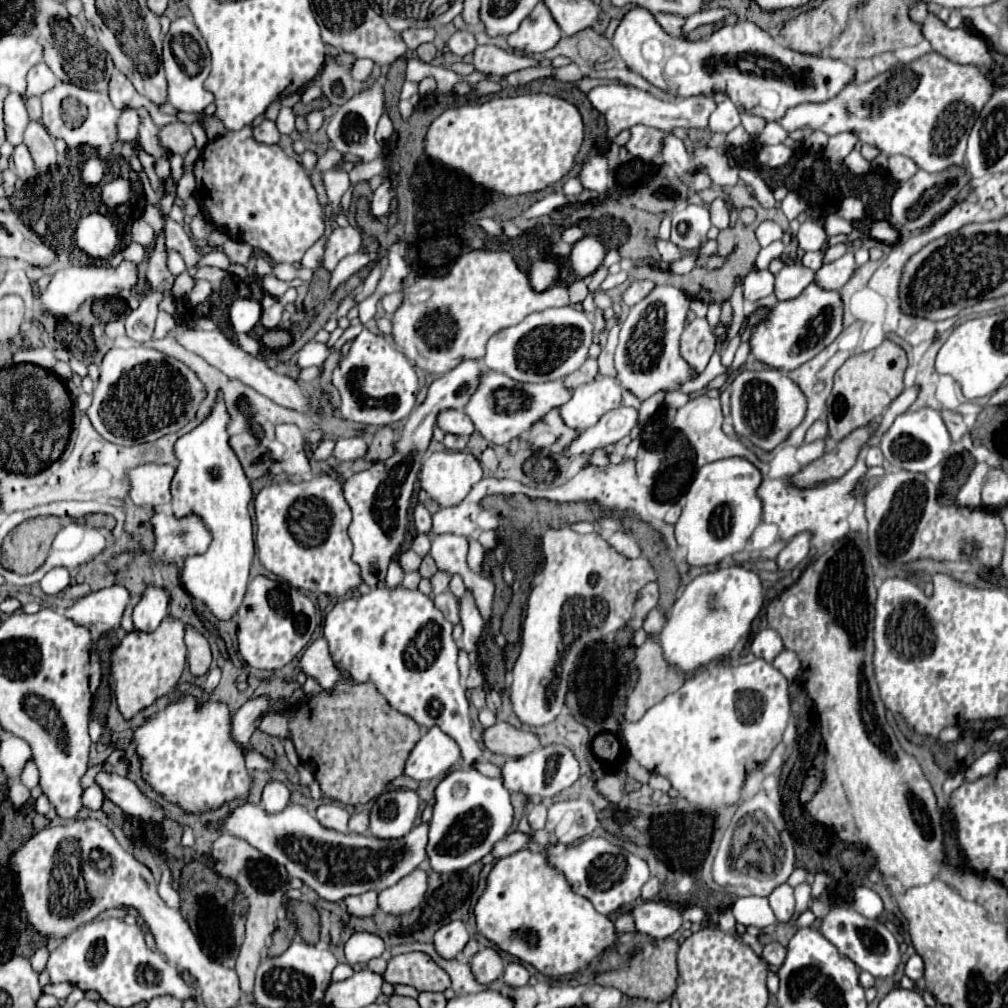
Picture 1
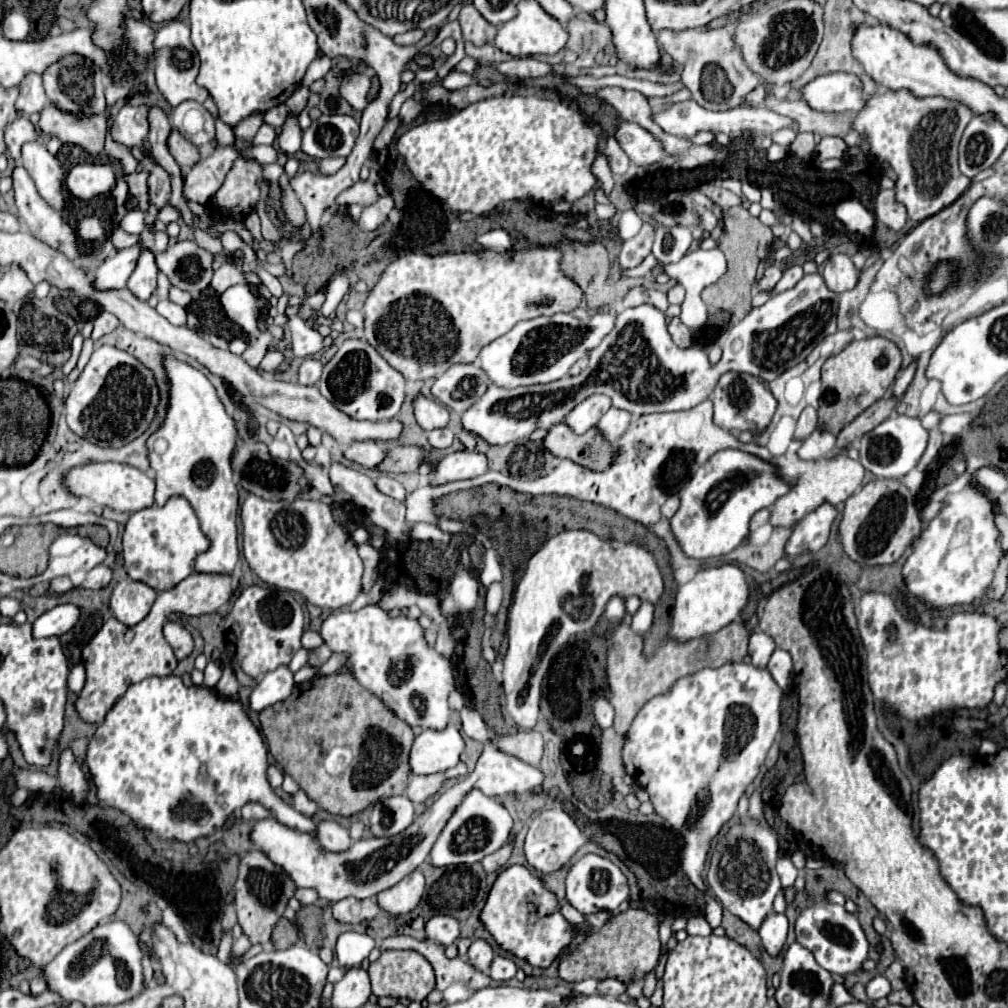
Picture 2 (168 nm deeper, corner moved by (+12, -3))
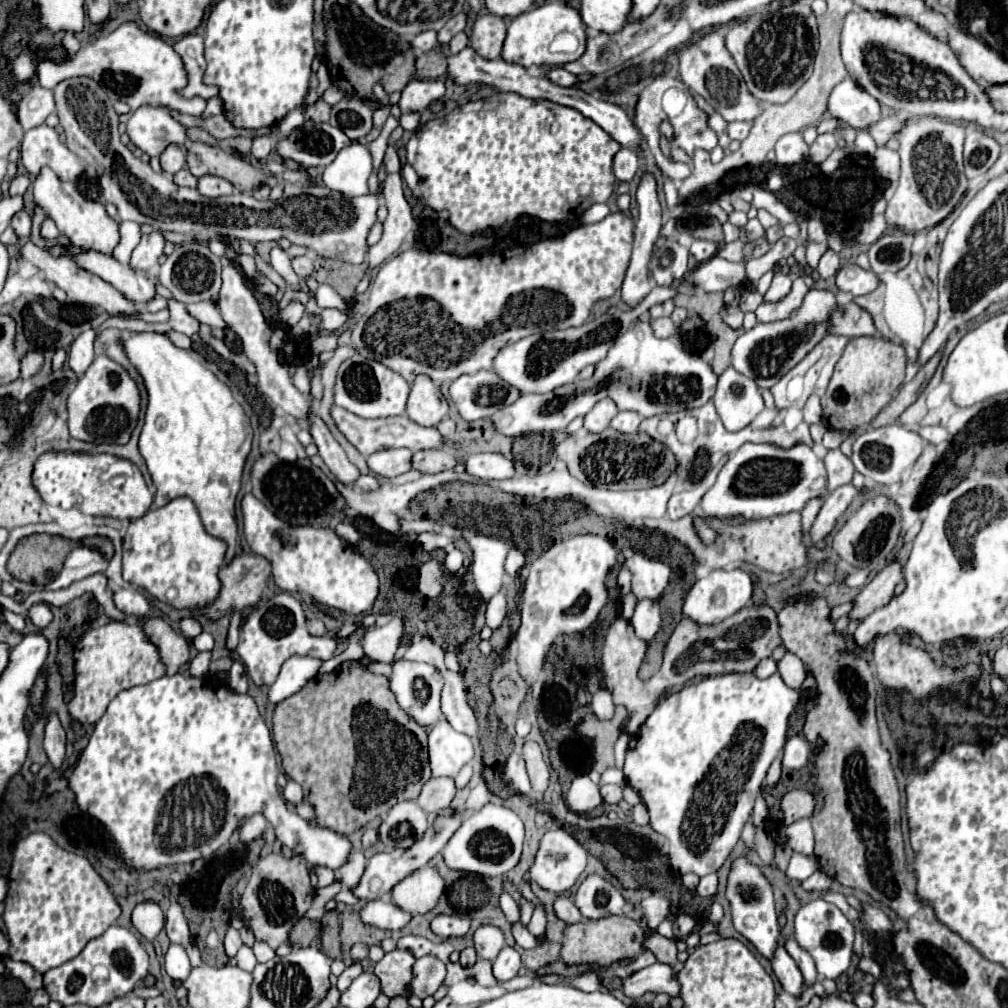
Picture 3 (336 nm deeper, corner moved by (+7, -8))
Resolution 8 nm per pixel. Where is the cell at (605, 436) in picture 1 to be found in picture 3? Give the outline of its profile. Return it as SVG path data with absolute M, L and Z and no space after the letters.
M620 411L620 413L612 419L610 427L616 429L616 431L620 431L620 433L638 433L640 421L642 421L642 417L636 415L634 411Z

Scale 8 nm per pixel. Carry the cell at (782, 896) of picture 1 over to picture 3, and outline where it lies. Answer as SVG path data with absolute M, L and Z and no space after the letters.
M784 941L778 943L770 963L772 963L772 969L774 969L780 985L784 987L784 991L788 991L792 997L798 997L804 989L802 975L800 975L800 969L796 967L794 959L788 955L788 951L784 947Z

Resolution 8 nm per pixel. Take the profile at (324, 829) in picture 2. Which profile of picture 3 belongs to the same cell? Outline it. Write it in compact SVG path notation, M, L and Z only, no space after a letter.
M352 849L352 855L348 855L348 863L344 863L344 867L338 869L338 877L346 887L354 887L364 871L366 865L366 857L360 849Z

